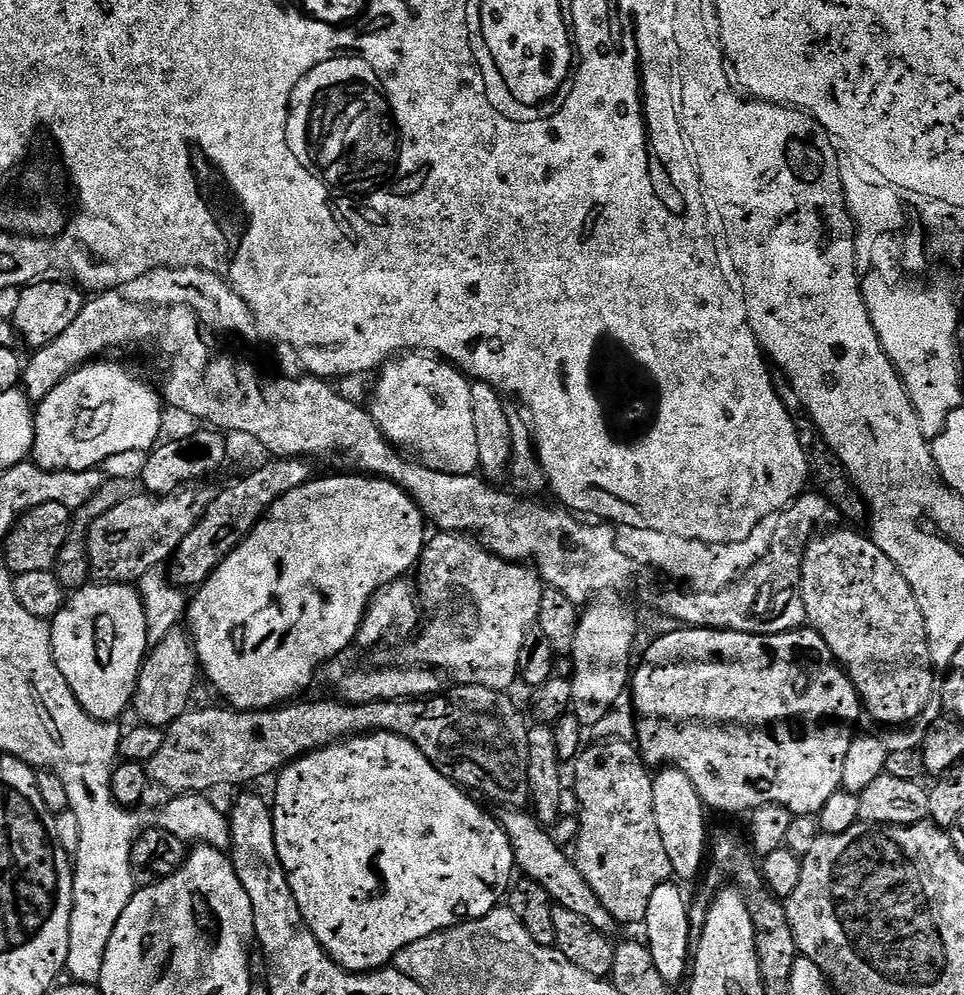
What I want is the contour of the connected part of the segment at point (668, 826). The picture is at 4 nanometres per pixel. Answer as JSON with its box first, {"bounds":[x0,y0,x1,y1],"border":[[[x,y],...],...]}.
{"bounds":[652,767,710,882],"border":[[[663,767],[659,769],[653,775],[652,778],[652,789],[654,790],[654,818],[658,822],[658,834],[662,834],[662,843],[666,846],[666,854],[670,857],[670,866],[672,867],[672,875],[677,881],[685,882],[684,880],[692,880],[700,871],[703,870],[704,864],[706,868],[706,857],[710,852],[710,827],[708,828],[708,820],[704,815],[706,815],[706,809],[702,798],[698,794],[698,790],[694,790],[694,782],[690,782],[690,778],[686,778],[686,774],[682,774],[677,768]]]}

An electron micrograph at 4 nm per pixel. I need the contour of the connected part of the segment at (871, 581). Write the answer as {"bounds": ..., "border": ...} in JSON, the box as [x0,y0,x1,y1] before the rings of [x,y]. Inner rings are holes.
{"bounds":[800,530,938,726],"border":[[[828,530],[808,543],[801,564],[800,594],[806,604],[807,623],[830,646],[836,663],[843,668],[860,695],[865,713],[883,726],[908,726],[919,719],[938,692],[937,669],[930,658],[926,622],[910,582],[902,578],[898,566],[878,550],[867,535]]]}

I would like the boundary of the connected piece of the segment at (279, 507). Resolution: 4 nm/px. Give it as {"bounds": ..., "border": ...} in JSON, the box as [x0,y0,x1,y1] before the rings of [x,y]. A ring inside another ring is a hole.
{"bounds":[186,474,426,712],"border":[[[340,474],[344,476],[328,476],[325,480],[313,478],[307,482],[297,483],[285,496],[271,501],[268,512],[246,539],[235,548],[224,561],[210,574],[205,584],[195,589],[186,613],[186,628],[196,648],[196,658],[200,661],[200,671],[203,679],[209,680],[233,709],[242,712],[262,711],[274,709],[277,706],[287,705],[295,701],[312,684],[316,671],[327,660],[340,656],[348,647],[357,641],[359,628],[363,624],[368,603],[380,588],[394,583],[396,580],[407,577],[419,565],[420,555],[424,553],[426,535],[426,521],[418,506],[396,484],[388,480],[379,480],[377,476],[363,474]]]}

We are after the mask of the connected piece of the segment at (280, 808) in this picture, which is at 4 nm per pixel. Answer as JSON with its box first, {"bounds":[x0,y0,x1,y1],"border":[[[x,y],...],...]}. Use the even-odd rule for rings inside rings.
{"bounds":[270,732,517,972],"border":[[[369,732],[367,735],[326,745],[285,765],[279,770],[275,780],[276,793],[270,796],[274,842],[278,846],[278,858],[282,862],[286,878],[290,882],[294,902],[298,902],[298,910],[302,910],[302,918],[306,926],[310,926],[314,938],[318,938],[322,950],[326,950],[328,957],[348,972],[375,972],[377,968],[389,967],[398,950],[422,938],[430,938],[430,934],[438,934],[442,930],[458,926],[465,920],[477,920],[490,914],[505,899],[513,883],[512,872],[517,871],[516,859],[499,819],[495,815],[491,816],[483,808],[485,805],[473,799],[459,784],[443,776],[426,758],[426,754],[422,754],[418,746],[406,737],[392,732]]]}

